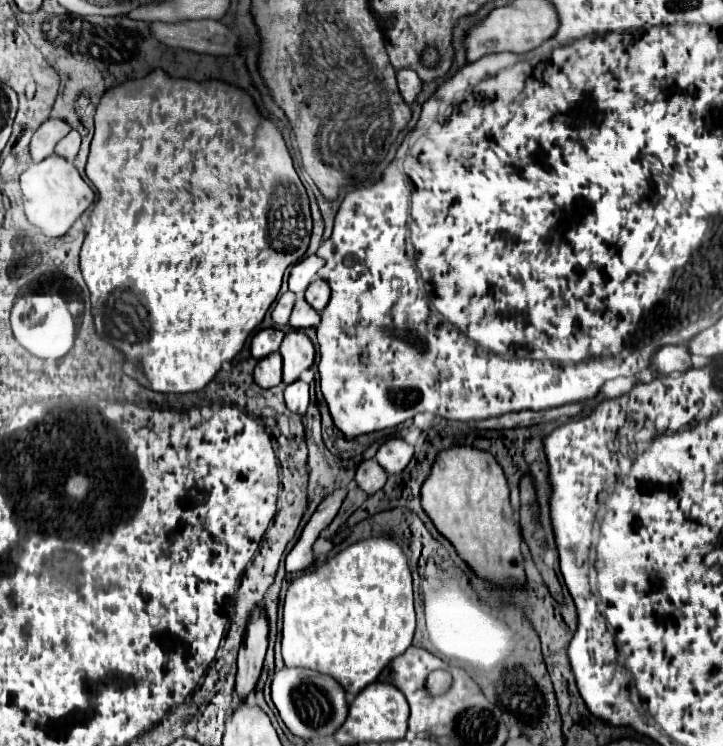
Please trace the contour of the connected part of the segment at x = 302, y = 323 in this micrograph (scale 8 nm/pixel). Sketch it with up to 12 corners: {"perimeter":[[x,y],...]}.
{"perimeter":[[302,298],[296,300],[290,326],[318,326],[320,314]]}

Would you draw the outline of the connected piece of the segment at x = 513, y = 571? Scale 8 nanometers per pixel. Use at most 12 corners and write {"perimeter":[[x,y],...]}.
{"perimeter":[[440,450],[420,504],[476,576],[524,586],[492,454]]}

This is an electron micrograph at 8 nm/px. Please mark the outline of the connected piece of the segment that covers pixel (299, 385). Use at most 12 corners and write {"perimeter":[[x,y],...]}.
{"perimeter":[[296,380],[284,388],[288,410],[304,414],[308,384]]}

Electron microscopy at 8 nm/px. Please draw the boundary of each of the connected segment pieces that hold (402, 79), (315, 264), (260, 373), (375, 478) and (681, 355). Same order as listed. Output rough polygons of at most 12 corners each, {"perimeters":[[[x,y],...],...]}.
{"perimeters":[[[410,68],[398,70],[398,88],[412,104],[422,90],[422,80]],[[316,254],[292,266],[288,288],[294,294],[318,278],[324,260]],[[280,352],[258,360],[254,380],[260,388],[282,382]],[[372,458],[360,462],[356,482],[366,494],[386,484],[384,468]],[[688,344],[660,348],[652,368],[662,374],[690,370]]]}

